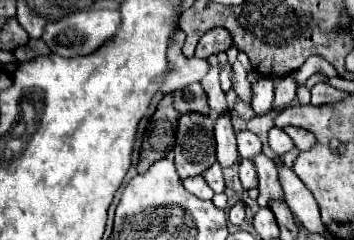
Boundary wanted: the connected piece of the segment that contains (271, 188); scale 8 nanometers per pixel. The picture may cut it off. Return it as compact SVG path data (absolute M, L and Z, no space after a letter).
M259 153L259 157L253 157L253 165L257 169L257 175L259 175L259 199L257 203L261 207L267 207L267 203L271 199L281 199L283 197L283 191L281 191L281 185L279 185L279 179L277 179L277 169L275 169L275 163Z

